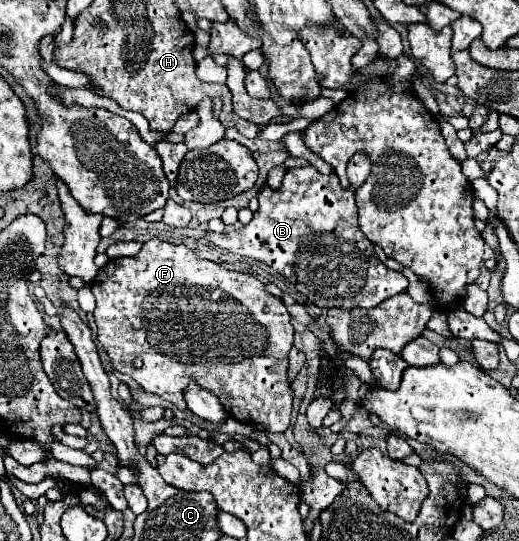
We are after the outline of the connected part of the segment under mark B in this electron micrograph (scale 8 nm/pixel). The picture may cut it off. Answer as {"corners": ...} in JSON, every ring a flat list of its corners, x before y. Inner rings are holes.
{"corners":[[313,166,293,168,285,174,283,184,279,190,265,188,257,194,259,210,253,214,253,220,247,226,237,230,227,230,221,234,207,234,207,238,215,244,225,248,227,252,241,254,263,262,283,274,297,292,305,294,307,300,323,310,329,308,373,308,379,302,401,294,407,290,409,282,401,272,389,270,385,264,377,262,373,244,367,242,363,232,357,226,357,206,355,206,355,188,343,188,339,184,337,174,321,174]]}

